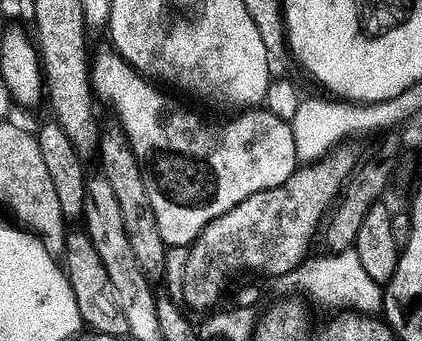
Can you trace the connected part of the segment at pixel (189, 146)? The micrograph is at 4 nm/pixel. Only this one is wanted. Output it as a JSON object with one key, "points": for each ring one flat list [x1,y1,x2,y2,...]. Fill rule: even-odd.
{"points":[[106,50,96,59,94,56,91,85,98,102,108,103,119,114,118,126,126,135,141,165,143,180,149,189,149,201,153,201,153,213,157,213,157,226,168,248,190,248,213,221,237,209,241,201,249,201,249,197,257,193,285,185,285,181,289,181,289,177,293,177,293,173,299,170,301,162,288,120,266,109,247,109,220,127,215,123,206,123,197,112,170,99,162,91,162,86,156,85,146,75,140,75,114,50]]}

